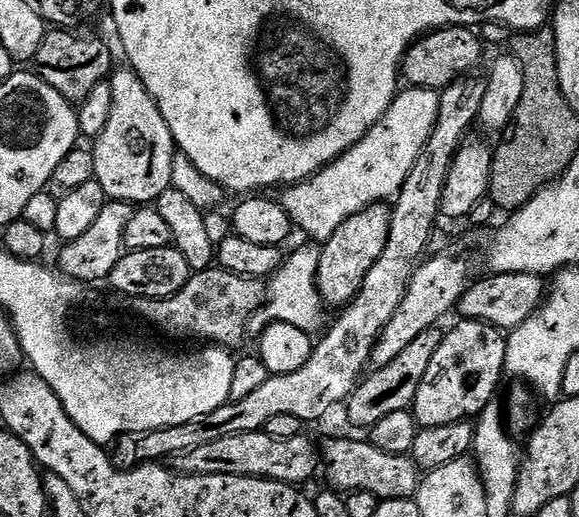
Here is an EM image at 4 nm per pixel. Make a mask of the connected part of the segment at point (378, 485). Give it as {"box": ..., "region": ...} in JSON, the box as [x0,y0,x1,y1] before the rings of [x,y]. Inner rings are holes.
{"box":[324,438,420,500],"region":[[[338,438],[324,446],[324,474],[331,487],[338,492],[372,492],[379,500],[413,499],[418,493],[420,471],[413,457],[401,454],[392,456],[388,452],[380,452],[368,440],[357,442],[354,438]]]}

